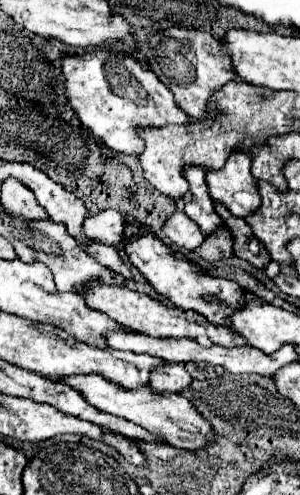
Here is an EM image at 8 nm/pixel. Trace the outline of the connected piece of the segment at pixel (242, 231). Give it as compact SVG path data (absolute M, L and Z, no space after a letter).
M216 204L216 212L222 216L226 228L234 236L234 254L256 268L266 268L270 262L270 254L262 248L262 242L250 232L250 224L244 218L236 218L226 210L226 206Z

